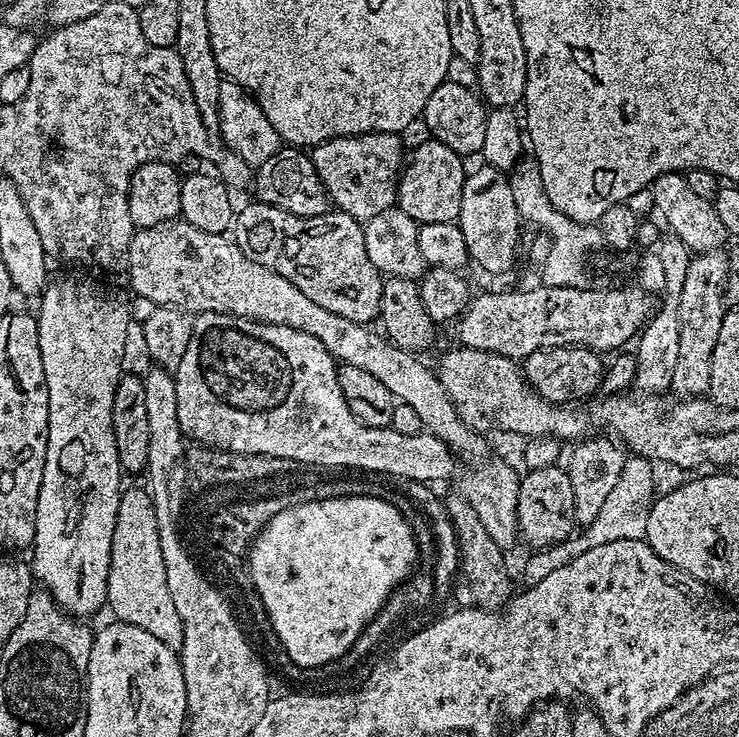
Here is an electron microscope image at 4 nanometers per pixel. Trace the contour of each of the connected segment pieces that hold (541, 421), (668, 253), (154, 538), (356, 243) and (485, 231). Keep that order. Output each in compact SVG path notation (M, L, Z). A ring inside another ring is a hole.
M456 346L434 371L460 417L481 434L496 431L513 432L519 438L555 436L561 442L576 442L585 435L584 424L572 409L575 407L553 404L539 396L523 376L521 365L508 356Z
M671 234L659 237L654 248L654 255L658 258L658 262L662 262L666 282L660 296L658 311L648 321L646 327L641 329L634 348L637 360L634 384L636 388L640 387L639 391L644 394L664 394L664 391L667 393L674 382L674 369L679 357L678 305L681 302L682 282L686 282L686 270L690 270L690 262L693 258L693 253L688 251L686 242L682 242L682 238Z
M125 487L114 522L114 540L110 546L107 607L117 621L130 626L142 626L146 634L154 634L158 642L180 649L182 618L174 610L170 589L166 586L166 566L162 562L162 542L158 538L158 518L151 495L143 487Z
M251 203L234 216L234 241L246 258L289 279L311 301L333 314L365 325L379 317L385 277L366 254L361 221L339 210L321 216L295 216L269 204Z
M481 167L477 172L469 171L465 175L458 223L474 264L476 260L477 266L488 272L508 272L516 260L522 221L518 206L514 206L514 194L510 190L508 176L497 168Z

